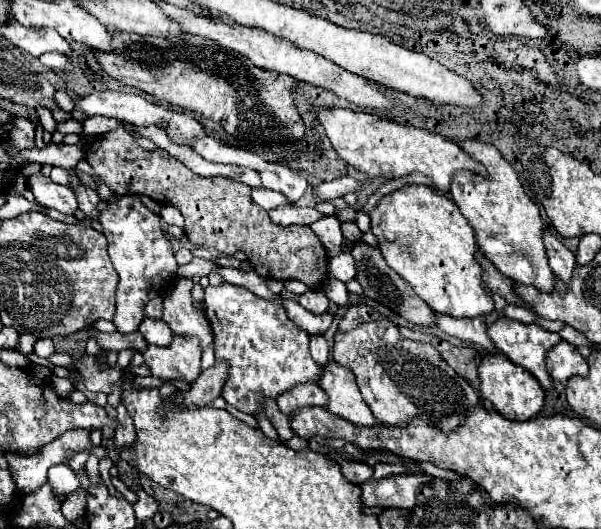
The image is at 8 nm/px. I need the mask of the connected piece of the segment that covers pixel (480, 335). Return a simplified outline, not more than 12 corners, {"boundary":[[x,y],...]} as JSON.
{"boundary":[[497,313],[461,321],[437,315],[437,327],[461,341],[495,349],[487,325]]}

